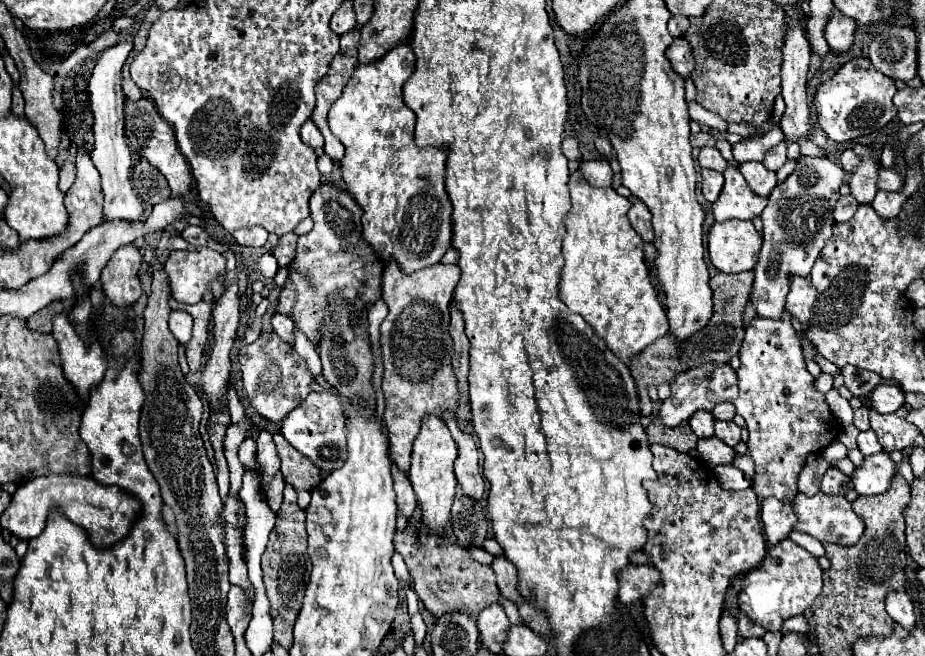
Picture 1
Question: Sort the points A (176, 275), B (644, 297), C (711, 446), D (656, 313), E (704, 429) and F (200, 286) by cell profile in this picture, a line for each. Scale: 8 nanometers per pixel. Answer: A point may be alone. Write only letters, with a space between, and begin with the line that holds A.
A F
B D
C
E

